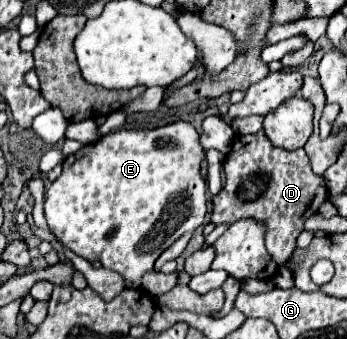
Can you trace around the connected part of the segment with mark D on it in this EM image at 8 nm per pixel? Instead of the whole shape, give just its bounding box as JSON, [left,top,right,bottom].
[212,132,328,264]

